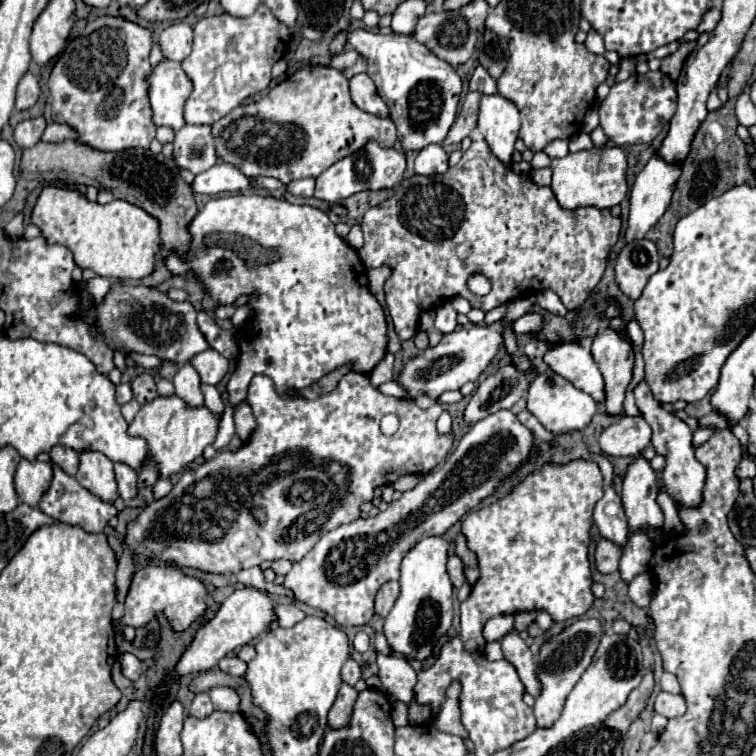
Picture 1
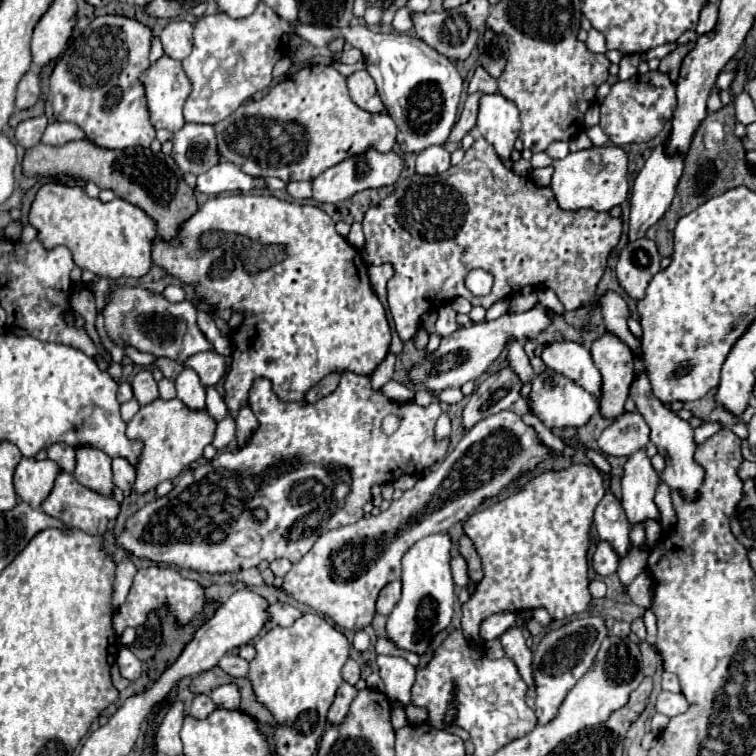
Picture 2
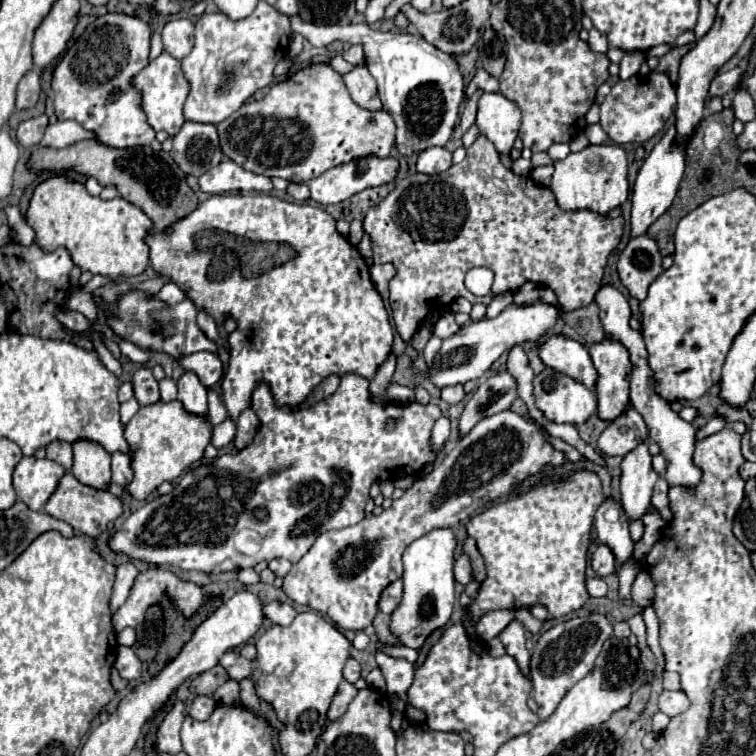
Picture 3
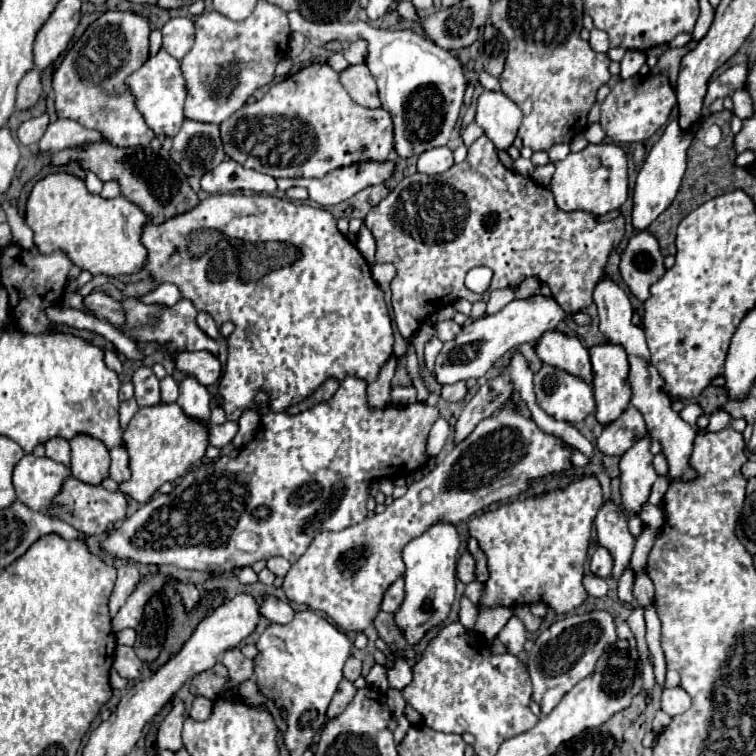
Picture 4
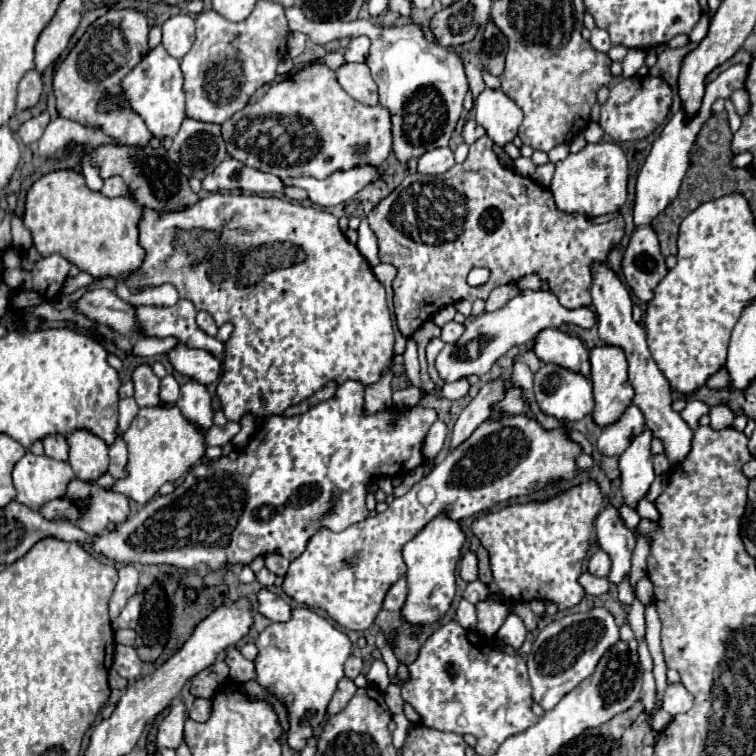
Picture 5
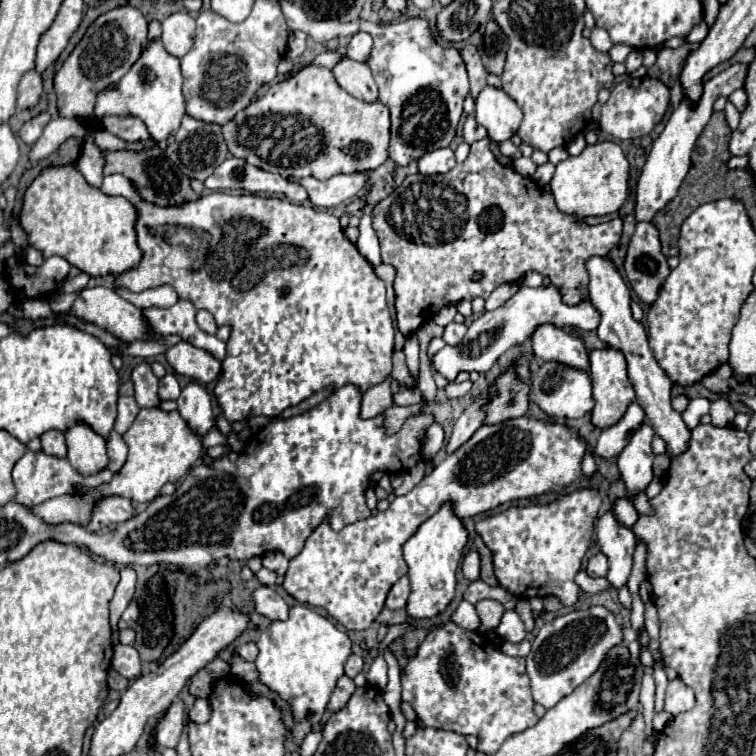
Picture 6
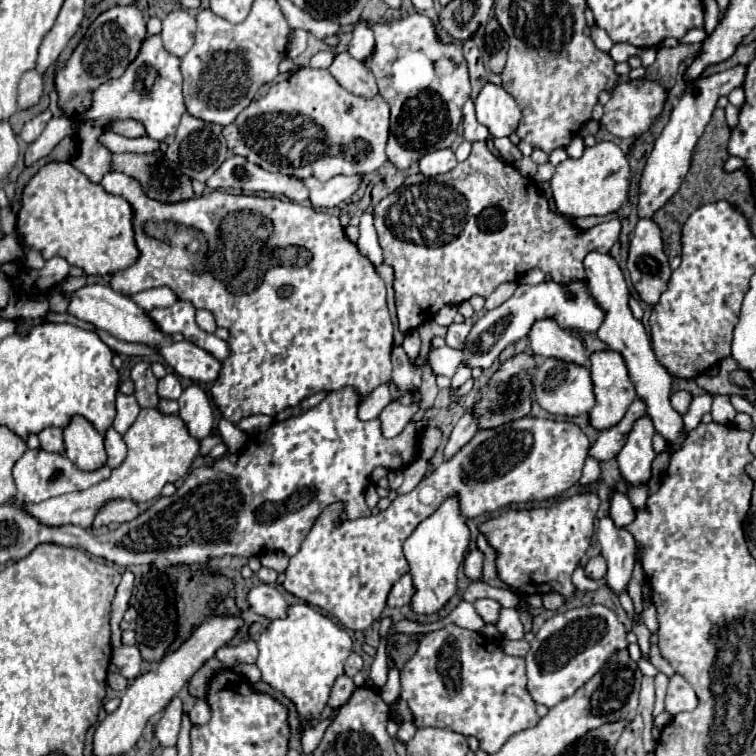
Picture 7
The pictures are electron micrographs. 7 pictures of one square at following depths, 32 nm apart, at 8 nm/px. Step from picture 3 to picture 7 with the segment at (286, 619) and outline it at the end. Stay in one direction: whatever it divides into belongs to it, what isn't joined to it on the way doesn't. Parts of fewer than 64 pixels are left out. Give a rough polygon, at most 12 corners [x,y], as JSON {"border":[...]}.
{"border":[[270,584],[254,586],[250,608],[270,620],[286,616],[284,596]]}

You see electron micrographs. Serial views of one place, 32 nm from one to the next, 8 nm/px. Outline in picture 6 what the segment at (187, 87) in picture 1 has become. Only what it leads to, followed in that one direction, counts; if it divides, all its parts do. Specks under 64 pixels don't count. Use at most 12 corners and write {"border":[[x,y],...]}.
{"border":[[150,42],[94,116],[136,116],[156,142],[186,114],[180,60]]}

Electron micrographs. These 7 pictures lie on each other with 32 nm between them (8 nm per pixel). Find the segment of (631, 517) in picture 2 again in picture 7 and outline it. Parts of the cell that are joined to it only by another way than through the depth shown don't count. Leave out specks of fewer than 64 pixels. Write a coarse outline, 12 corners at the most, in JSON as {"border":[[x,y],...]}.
{"border":[[648,414],[634,422],[616,456],[626,482],[646,484],[654,432]]}

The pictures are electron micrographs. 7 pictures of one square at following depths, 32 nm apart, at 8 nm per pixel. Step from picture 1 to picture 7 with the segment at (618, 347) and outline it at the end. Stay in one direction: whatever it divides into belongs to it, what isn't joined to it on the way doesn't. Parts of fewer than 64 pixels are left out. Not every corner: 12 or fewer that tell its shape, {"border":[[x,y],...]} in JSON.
{"border":[[618,352],[590,358],[590,426],[612,428],[636,398]]}

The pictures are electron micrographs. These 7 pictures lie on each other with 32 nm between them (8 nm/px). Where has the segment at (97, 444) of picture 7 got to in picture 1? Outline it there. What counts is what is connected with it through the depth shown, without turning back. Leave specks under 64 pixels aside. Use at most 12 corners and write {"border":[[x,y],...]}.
{"border":[[80,452],[76,480],[102,500],[116,500],[112,460]]}

